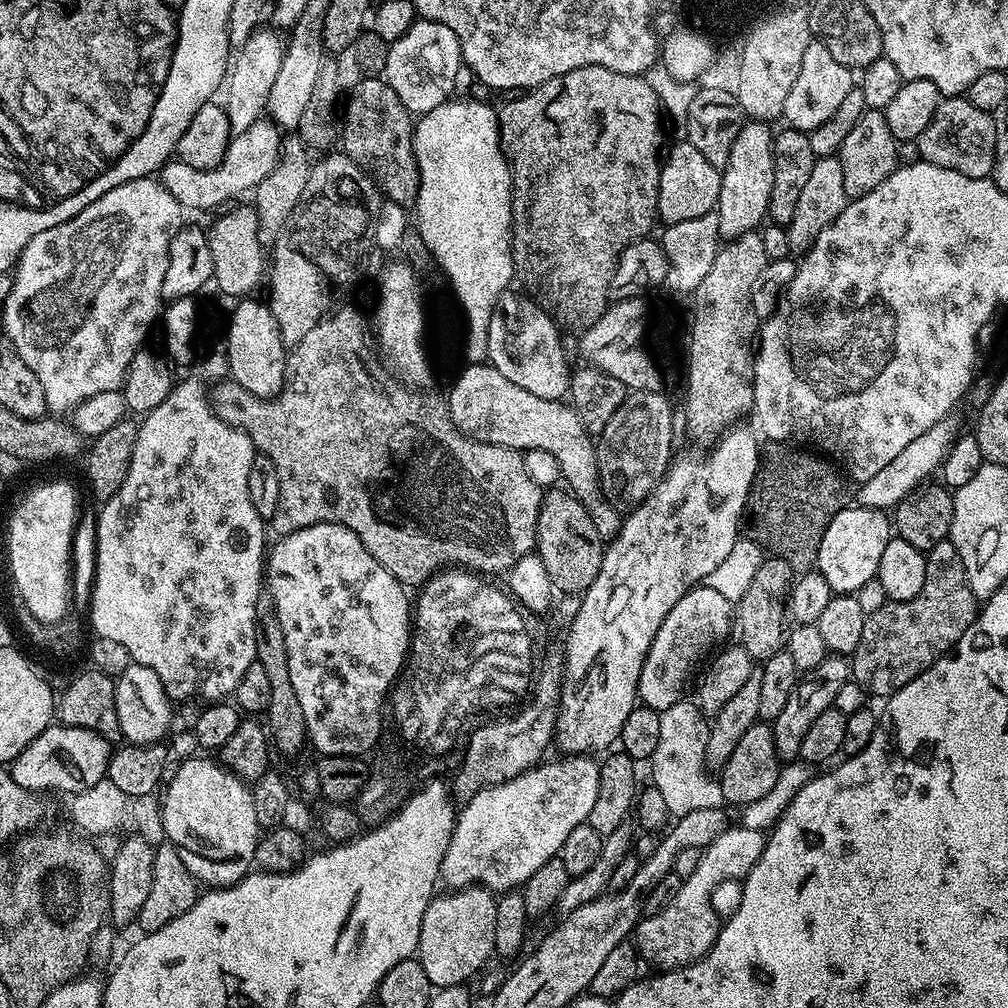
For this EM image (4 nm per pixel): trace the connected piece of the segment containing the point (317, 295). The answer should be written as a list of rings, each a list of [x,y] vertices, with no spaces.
[[[274,248],[272,255],[272,277],[268,284],[272,289],[268,292],[266,303],[270,314],[274,316],[276,329],[286,346],[302,342],[318,322],[325,319],[324,303],[322,298],[324,288],[320,284],[320,276],[316,268],[308,264],[308,260],[300,260],[296,252],[288,252],[288,248]]]

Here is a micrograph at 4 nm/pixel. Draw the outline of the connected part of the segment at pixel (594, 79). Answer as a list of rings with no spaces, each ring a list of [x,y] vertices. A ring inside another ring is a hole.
[[[586,66],[578,70],[570,70],[570,74],[562,74],[555,76],[540,84],[538,87],[525,91],[517,100],[512,100],[509,104],[499,105],[498,119],[500,121],[500,146],[504,149],[504,154],[508,158],[508,168],[512,172],[512,267],[518,280],[524,283],[523,291],[538,305],[539,308],[545,312],[550,319],[554,321],[556,327],[563,330],[565,333],[577,332],[583,334],[589,332],[602,318],[602,314],[608,309],[610,289],[612,287],[612,279],[614,278],[614,270],[616,263],[620,261],[620,256],[623,252],[633,244],[635,240],[645,239],[649,235],[648,232],[652,228],[652,223],[657,223],[658,213],[656,207],[658,206],[658,182],[660,181],[660,165],[662,163],[662,148],[660,152],[660,100],[657,89],[651,88],[650,85],[644,81],[643,75],[633,76],[630,74],[618,74],[614,70],[606,70],[602,66]]]

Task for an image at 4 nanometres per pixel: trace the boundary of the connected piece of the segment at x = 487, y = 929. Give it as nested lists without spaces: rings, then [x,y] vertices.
[[[471,886],[446,895],[450,896],[437,895],[429,900],[426,914],[422,914],[422,930],[420,931],[420,947],[418,949],[418,959],[422,970],[426,970],[426,978],[430,978],[432,987],[436,990],[455,984],[467,985],[468,979],[488,959],[493,959],[495,953],[494,922],[497,897],[487,888],[481,886]]]

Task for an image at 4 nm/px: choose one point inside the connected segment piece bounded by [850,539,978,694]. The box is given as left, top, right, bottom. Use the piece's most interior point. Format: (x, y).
(902, 640)

